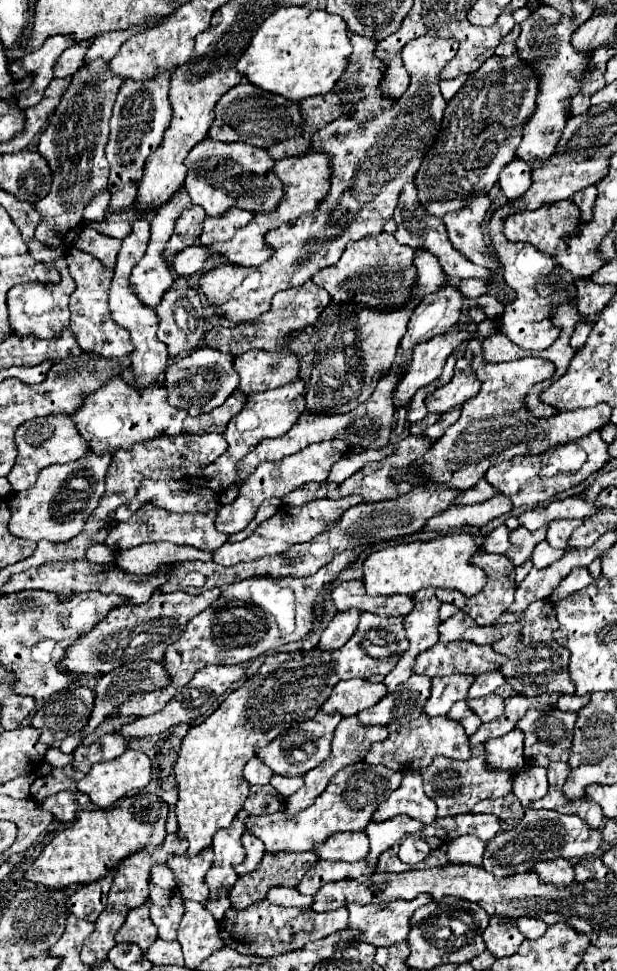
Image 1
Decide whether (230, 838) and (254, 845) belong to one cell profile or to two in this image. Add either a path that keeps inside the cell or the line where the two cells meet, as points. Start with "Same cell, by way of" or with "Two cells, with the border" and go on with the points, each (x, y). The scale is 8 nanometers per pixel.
Two cells, with the border (240, 876), (236, 872), (236, 866), (239, 866), (239, 864), (243, 863), (246, 857), (246, 854), (244, 854), (244, 844), (242, 838), (246, 828)

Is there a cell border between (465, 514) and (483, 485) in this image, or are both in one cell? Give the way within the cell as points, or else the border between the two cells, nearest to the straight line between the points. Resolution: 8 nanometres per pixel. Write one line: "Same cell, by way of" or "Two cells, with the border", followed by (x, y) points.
Two cells, with the border (456, 504), (474, 505), (477, 503), (484, 503), (485, 501), (489, 501), (489, 499), (492, 499), (495, 495), (498, 495), (500, 492)

